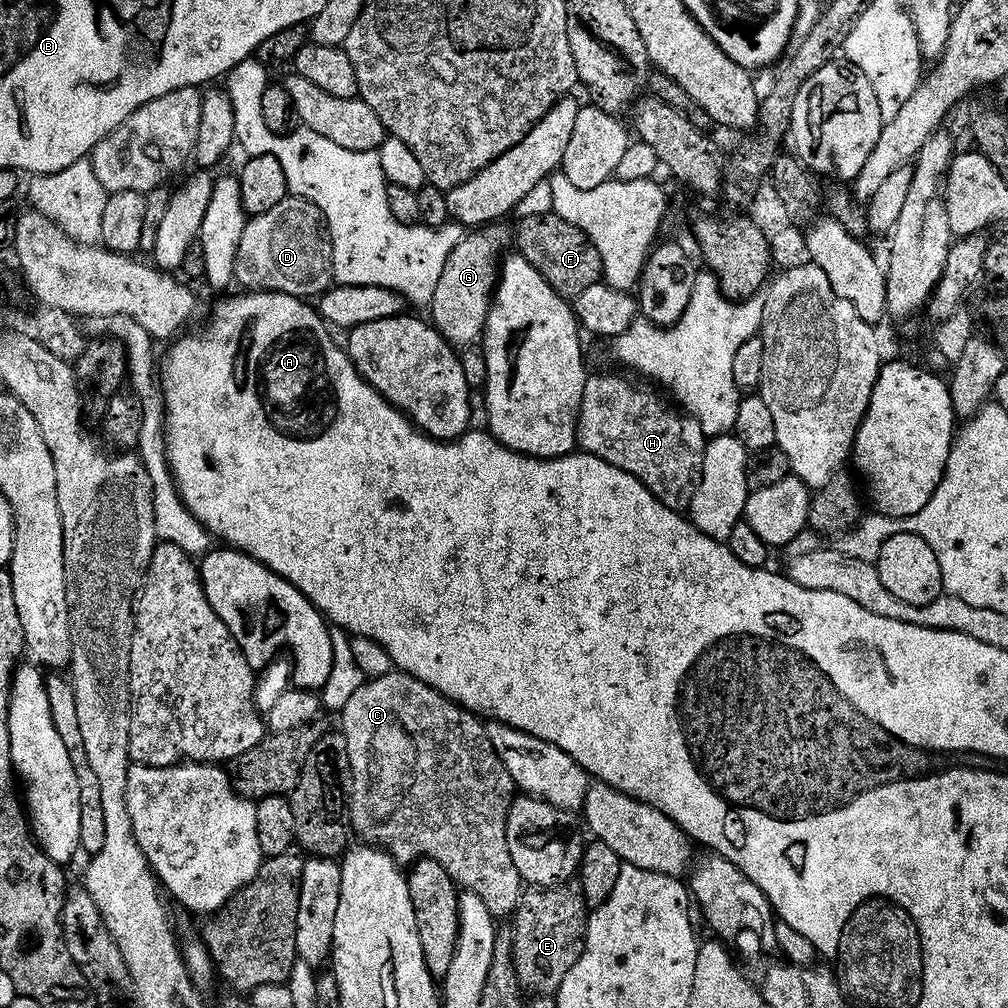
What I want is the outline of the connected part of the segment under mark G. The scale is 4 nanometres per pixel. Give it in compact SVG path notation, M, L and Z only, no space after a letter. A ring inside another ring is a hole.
M497 222L465 235L464 241L456 245L454 254L450 254L450 262L446 262L439 278L430 305L430 320L444 340L457 350L481 343L502 271L502 257L509 251L507 248L511 249L514 244L513 229L508 229L506 225L507 223Z

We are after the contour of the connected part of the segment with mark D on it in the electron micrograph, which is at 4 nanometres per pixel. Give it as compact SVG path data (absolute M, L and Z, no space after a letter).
M289 195L266 214L251 217L245 234L242 235L241 245L238 246L235 283L241 284L244 287L241 289L248 292L277 292L301 298L319 298L333 287L332 242L318 206L314 206L309 200Z

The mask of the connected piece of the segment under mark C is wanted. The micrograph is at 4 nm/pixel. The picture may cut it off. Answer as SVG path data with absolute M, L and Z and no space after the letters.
M393 670L377 680L368 680L346 702L342 713L344 719L343 735L348 738L348 753L350 754L350 766L352 767L352 790L348 797L348 809L352 815L352 830L357 837L361 836L365 845L379 848L381 852L388 853L397 864L411 866L420 860L433 860L448 870L450 878L461 889L470 890L482 898L486 904L486 910L497 918L511 917L520 905L520 898L526 891L526 885L518 870L514 866L514 858L510 858L510 845L506 842L506 822L508 811L512 805L518 789L516 783L510 778L510 770L498 758L494 746L488 737L485 721L474 712L467 712L453 700L447 700L438 690L426 686L426 682L418 682L418 678L406 675L405 672Z

